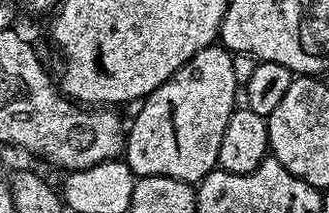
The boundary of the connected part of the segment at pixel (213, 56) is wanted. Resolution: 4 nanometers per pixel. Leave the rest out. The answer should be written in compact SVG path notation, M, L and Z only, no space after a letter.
M222 45L201 49L169 81L160 85L144 101L141 113L132 118L125 135L125 162L135 177L160 175L173 177L195 185L211 171L216 170L221 149L221 137L225 137L225 125L237 110L235 103L235 63L232 52Z

